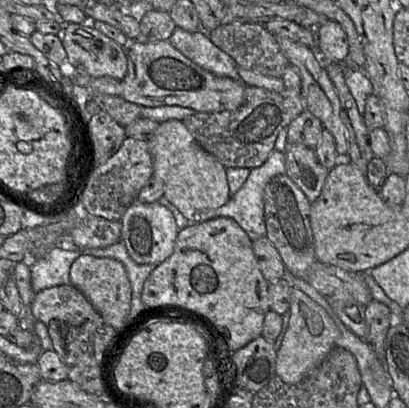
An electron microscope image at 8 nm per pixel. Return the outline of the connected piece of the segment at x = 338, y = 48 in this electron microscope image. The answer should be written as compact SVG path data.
M324 20L316 29L317 46L327 62L343 63L348 56L347 36L340 24Z

